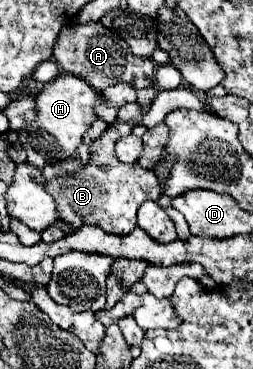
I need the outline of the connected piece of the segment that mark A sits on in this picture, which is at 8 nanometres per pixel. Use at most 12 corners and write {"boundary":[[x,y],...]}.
{"boundary":[[100,22],[64,26],[60,70],[96,92],[148,88],[154,62]]}

